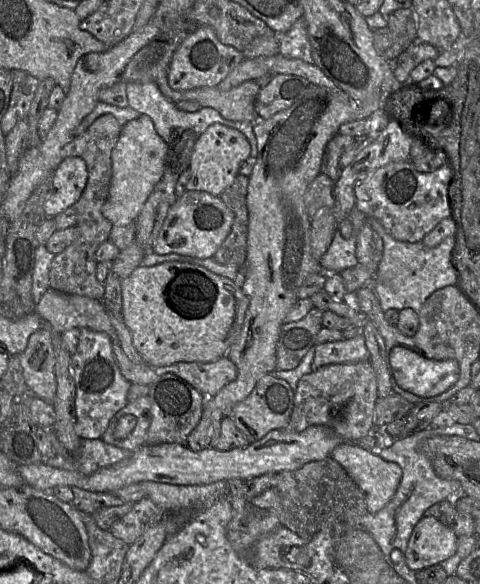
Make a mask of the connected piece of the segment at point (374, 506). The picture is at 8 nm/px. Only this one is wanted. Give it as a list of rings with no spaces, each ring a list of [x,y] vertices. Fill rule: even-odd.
[[[356,442],[341,443],[331,452],[330,457],[342,466],[364,493],[369,513],[376,513],[385,507],[400,484],[402,470],[398,464],[381,459],[375,452],[363,448]]]

